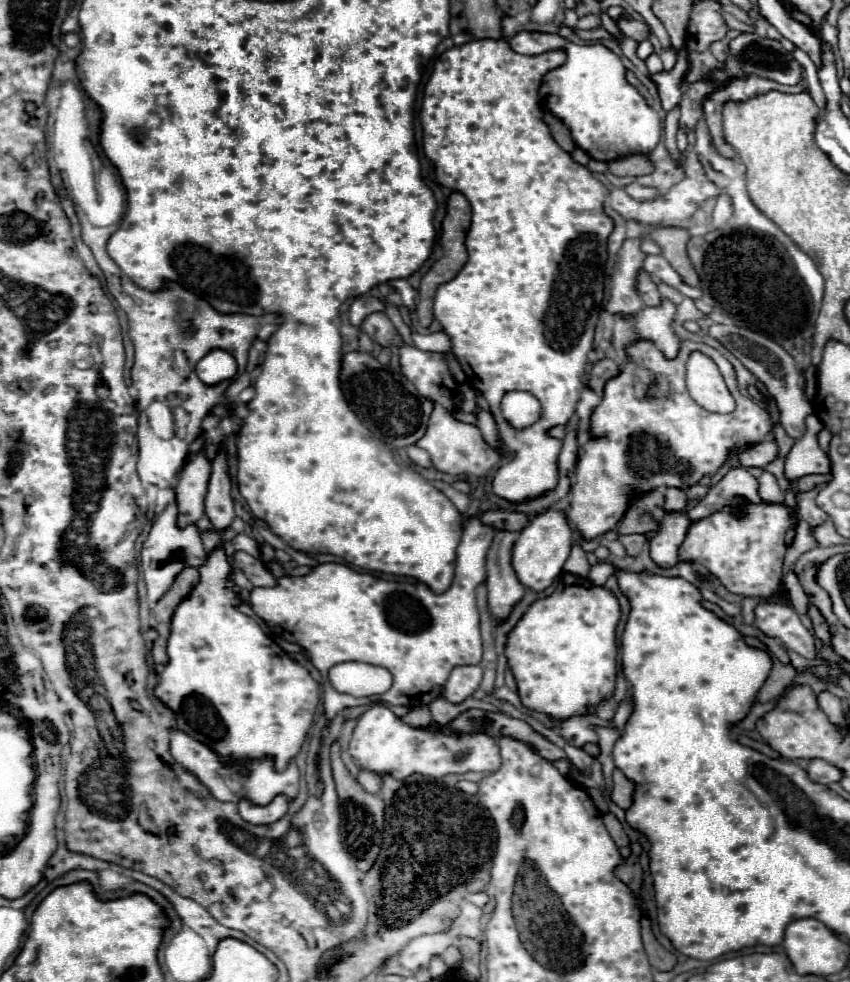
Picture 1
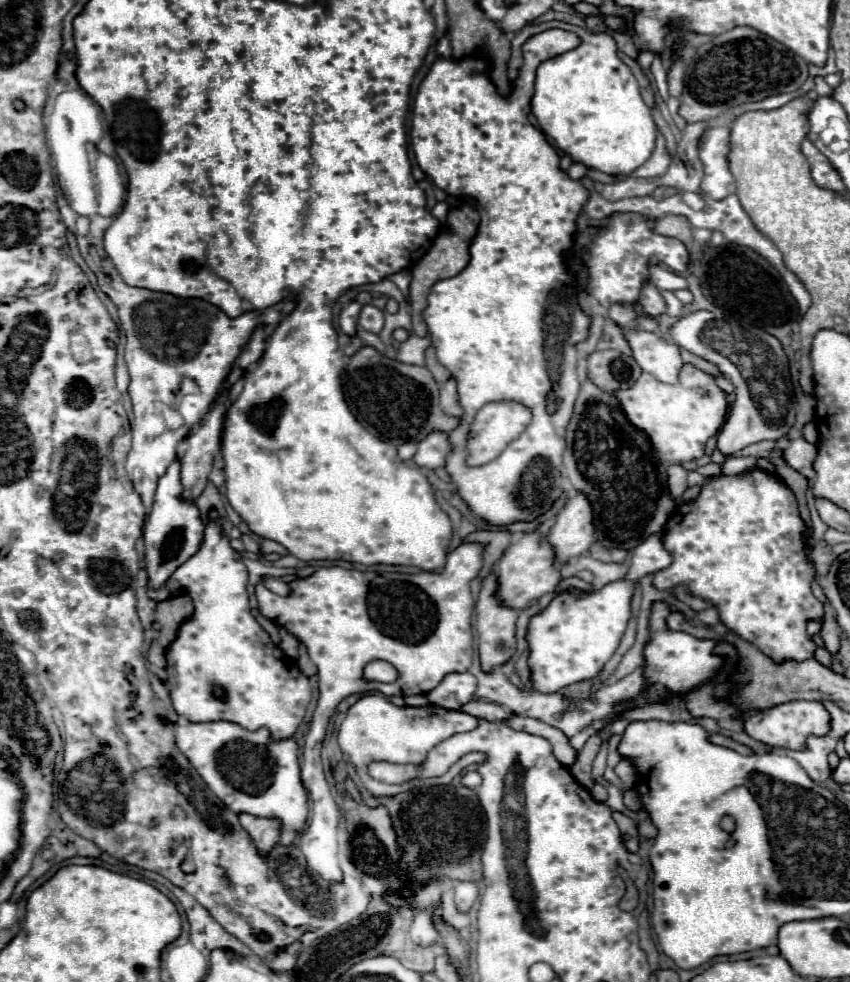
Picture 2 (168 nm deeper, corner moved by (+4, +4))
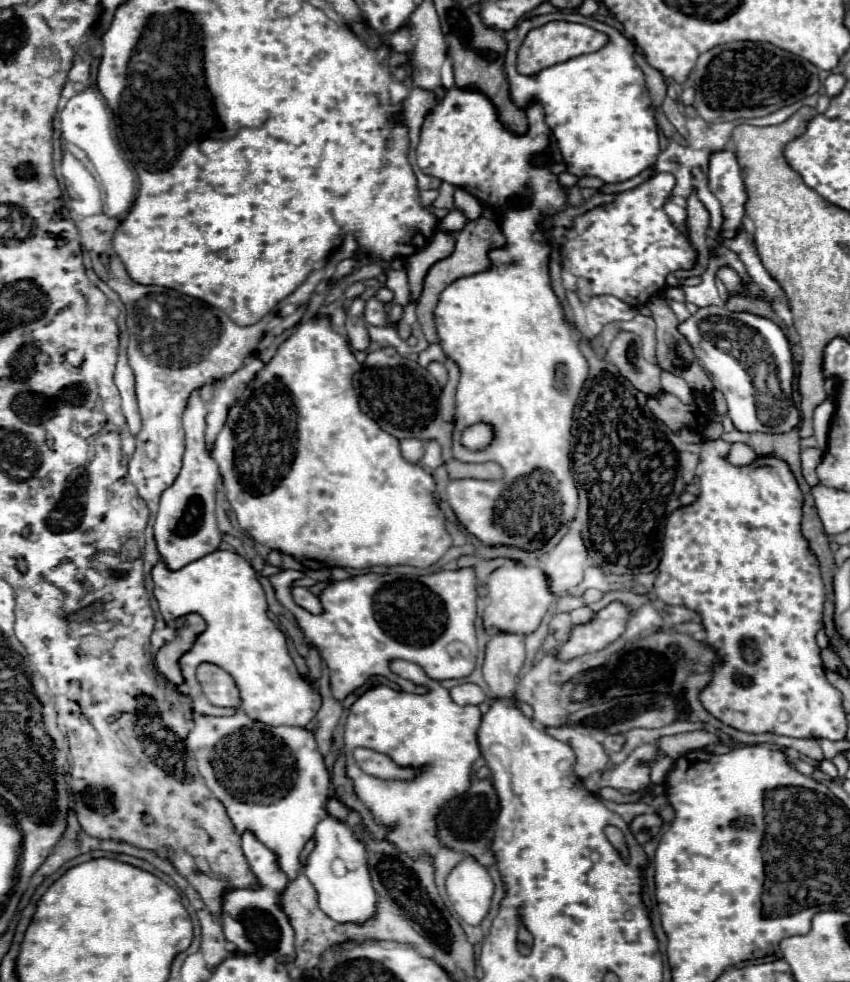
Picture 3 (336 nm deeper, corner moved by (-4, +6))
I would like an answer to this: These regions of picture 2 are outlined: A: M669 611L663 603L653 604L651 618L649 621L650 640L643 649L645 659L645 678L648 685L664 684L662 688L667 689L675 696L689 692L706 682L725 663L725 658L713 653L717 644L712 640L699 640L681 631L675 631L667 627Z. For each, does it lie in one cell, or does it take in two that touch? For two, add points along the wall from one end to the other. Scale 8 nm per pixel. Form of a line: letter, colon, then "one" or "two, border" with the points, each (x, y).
A: one

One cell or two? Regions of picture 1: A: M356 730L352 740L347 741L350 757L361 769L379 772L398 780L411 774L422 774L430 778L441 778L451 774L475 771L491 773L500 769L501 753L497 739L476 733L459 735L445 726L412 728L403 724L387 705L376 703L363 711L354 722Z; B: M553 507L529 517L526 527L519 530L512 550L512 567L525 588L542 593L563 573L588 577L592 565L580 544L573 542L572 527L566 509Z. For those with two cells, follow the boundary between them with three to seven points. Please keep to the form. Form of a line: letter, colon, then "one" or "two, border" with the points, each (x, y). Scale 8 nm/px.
A: one
B: two, border (573, 542), (570, 552), (563, 563), (563, 572)

